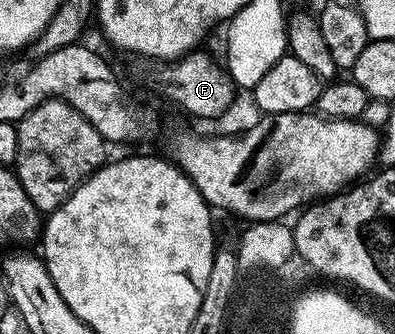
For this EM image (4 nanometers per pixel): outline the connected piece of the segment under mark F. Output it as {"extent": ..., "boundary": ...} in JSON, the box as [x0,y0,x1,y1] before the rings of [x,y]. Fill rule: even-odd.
{"extent":[129,51,233,117],"boundary":[[[194,51],[186,57],[164,63],[152,59],[133,59],[130,60],[133,62],[129,65],[129,73],[139,84],[154,89],[159,96],[166,97],[169,101],[174,101],[193,117],[221,117],[233,105],[233,78],[220,64],[217,66],[207,54],[201,52]]]}

